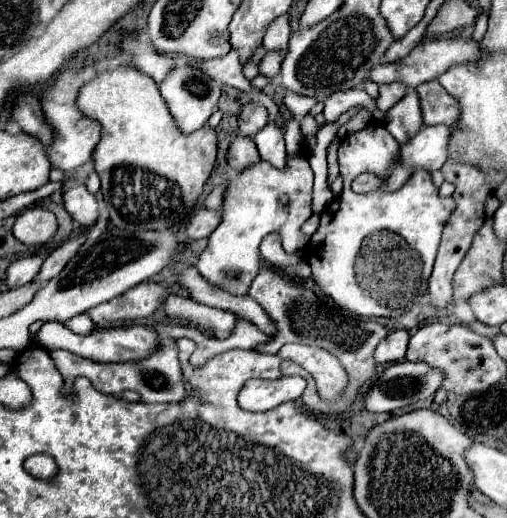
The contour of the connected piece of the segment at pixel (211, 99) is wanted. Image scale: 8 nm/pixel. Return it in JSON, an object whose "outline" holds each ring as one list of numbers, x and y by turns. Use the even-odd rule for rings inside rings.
{"outline":[[185,64,173,68,169,74,167,74,167,80,161,82,159,86,159,92,161,96,165,98,165,104,175,120,175,126,183,132,183,134,191,134,199,128,205,126,205,122,209,120,209,116,213,114,215,106,217,106,217,100,221,96,221,88,217,82,213,82,209,76,205,76,203,72,199,70,193,70,193,68,187,68]]}

